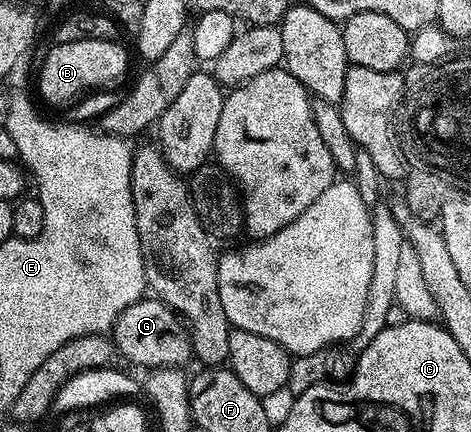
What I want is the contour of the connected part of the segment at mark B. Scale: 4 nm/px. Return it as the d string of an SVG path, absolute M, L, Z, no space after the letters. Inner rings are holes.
M80 40L74 43L50 45L41 71L37 74L37 90L49 106L65 106L88 90L101 90L117 82L129 70L129 54L122 43L107 40Z

